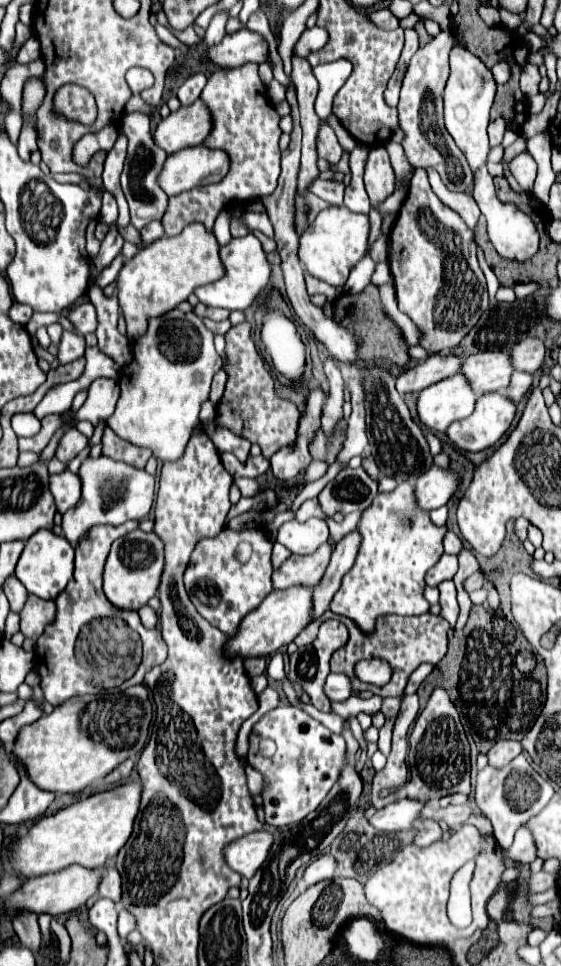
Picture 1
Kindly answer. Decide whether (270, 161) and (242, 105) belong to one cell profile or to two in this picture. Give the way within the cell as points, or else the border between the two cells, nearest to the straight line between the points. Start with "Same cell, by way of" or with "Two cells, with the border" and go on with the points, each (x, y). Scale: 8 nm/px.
Same cell, by way of (270, 146), (252, 127)

